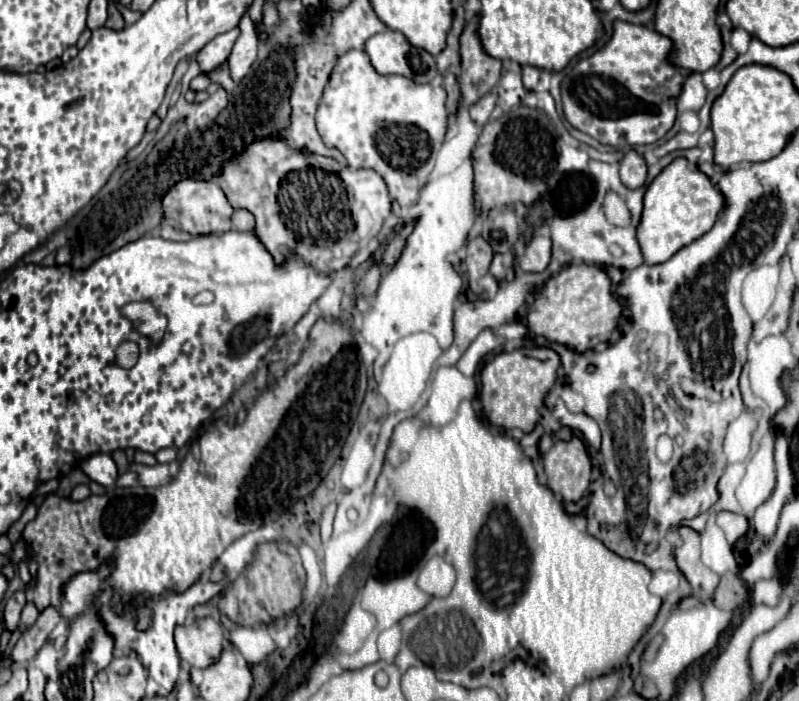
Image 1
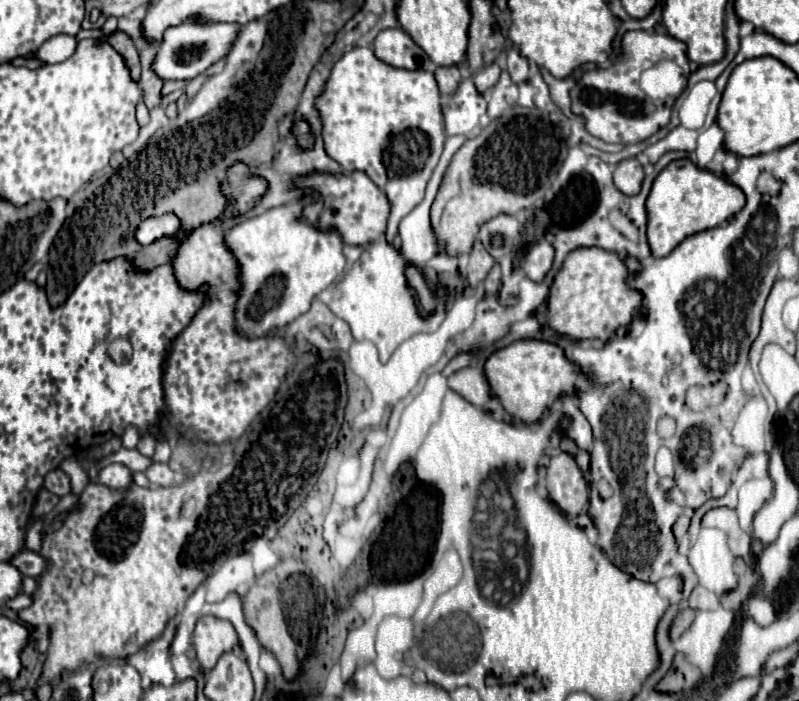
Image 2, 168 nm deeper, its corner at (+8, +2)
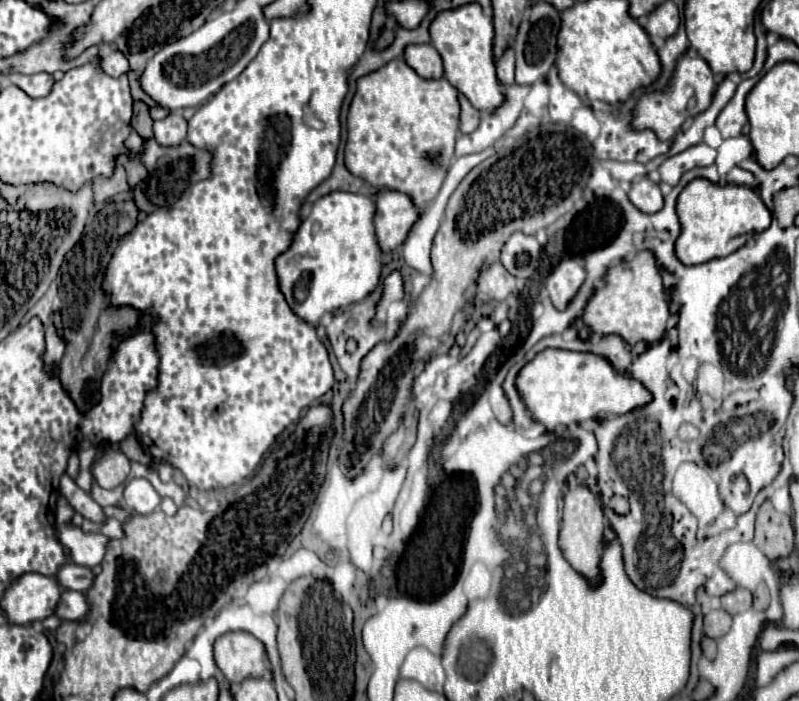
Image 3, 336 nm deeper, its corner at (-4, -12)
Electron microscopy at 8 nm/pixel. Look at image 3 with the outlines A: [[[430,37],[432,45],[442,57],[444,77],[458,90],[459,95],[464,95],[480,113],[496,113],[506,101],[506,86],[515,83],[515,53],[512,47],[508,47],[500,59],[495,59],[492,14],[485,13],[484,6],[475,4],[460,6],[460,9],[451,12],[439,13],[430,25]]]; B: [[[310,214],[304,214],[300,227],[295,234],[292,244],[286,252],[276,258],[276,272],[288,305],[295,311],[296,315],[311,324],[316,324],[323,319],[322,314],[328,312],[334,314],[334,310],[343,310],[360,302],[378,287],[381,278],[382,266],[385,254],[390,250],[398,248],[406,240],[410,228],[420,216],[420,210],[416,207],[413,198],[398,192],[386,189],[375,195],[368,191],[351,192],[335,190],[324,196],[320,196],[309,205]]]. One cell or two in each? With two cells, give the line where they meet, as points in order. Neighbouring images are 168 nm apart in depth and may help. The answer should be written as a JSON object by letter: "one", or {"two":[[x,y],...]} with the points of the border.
{"A":{"two":[[497,60],[496,74],[505,86]]},"B":{"two":[[374,195],[375,213],[373,221],[375,236],[378,246],[384,254]]}}

